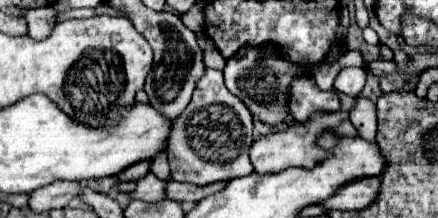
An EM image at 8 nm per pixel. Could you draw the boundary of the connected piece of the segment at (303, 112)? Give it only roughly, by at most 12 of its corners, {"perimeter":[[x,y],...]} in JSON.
{"perimeter":[[313,78],[293,86],[291,114],[307,122],[317,110],[339,112],[335,90],[319,90]]}

